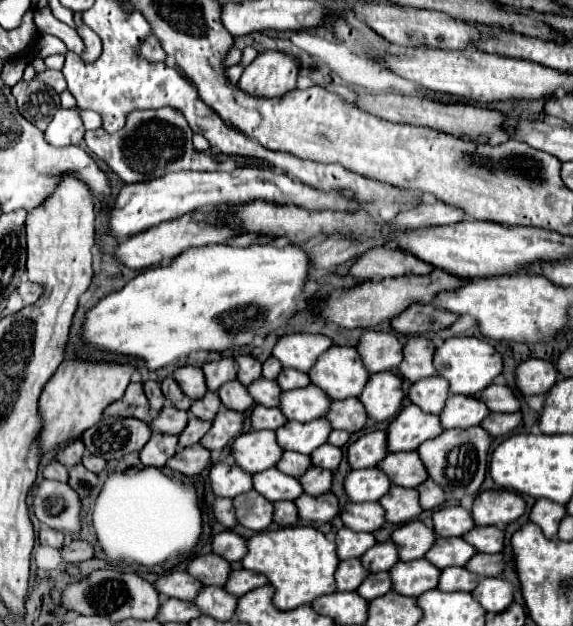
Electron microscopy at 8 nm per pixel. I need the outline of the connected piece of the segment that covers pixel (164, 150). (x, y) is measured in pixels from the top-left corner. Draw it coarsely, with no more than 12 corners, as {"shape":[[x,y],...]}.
{"shape":[[173,108],[135,110],[125,130],[85,132],[123,180],[219,170]]}

